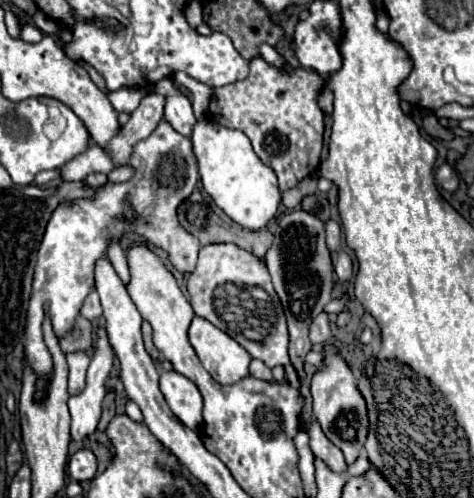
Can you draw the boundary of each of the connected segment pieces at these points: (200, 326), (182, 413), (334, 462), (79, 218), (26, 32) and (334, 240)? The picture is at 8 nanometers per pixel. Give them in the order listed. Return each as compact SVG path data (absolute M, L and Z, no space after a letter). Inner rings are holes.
M194 317L188 339L200 363L216 383L232 385L248 375L250 353L210 321Z
M176 371L160 375L160 389L172 413L190 429L200 431L202 425L202 395L198 387Z
M314 421L314 425L310 427L308 435L310 435L310 449L312 449L314 457L316 457L316 459L322 459L332 471L336 471L336 473L346 473L348 465L346 465L346 461L344 461L342 451L340 451L332 441L328 441L328 437L322 433L322 429L320 429L320 425L318 425L316 421Z
M162 121L148 139L136 143L130 165L136 169L136 175L128 183L112 183L112 193L100 191L92 201L74 199L72 203L60 203L46 225L34 271L24 347L24 355L28 357L32 369L40 375L48 375L52 371L52 357L42 339L44 303L50 305L56 335L64 335L78 317L82 301L94 287L94 261L106 255L110 237L120 239L124 231L134 229L150 245L162 247L178 271L190 273L196 267L202 245L194 235L180 227L176 217L178 205L194 191L200 179L190 139L174 131L168 121ZM132 213L136 223L128 221Z
M24 25L20 31L22 31L22 39L28 43L38 43L44 37L44 33L34 25Z
M330 219L326 224L326 243L331 253L339 251L342 233L338 222Z

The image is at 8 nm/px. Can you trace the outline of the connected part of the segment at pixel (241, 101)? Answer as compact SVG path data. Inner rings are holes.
M262 57L250 61L250 75L244 81L216 87L210 101L210 119L246 133L260 161L268 165L286 191L296 187L302 177L318 169L322 135L324 135L324 113L316 99L324 87L324 79L310 69L284 71L268 65Z

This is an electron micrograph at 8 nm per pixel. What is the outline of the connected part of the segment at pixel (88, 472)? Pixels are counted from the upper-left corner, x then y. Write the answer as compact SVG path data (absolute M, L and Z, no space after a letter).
M90 449L76 451L68 461L68 473L76 481L92 481L96 477L96 469L98 469L98 463Z

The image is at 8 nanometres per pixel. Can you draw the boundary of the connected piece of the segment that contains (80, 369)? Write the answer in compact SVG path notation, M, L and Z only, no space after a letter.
M74 351L72 355L66 355L68 367L70 367L70 379L68 379L68 393L76 395L86 385L86 369L90 363L90 357L84 355L84 351Z

